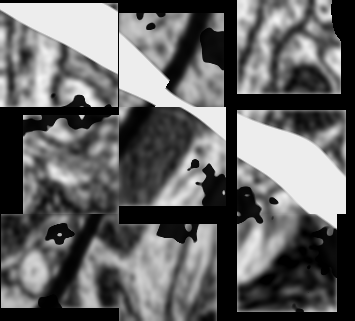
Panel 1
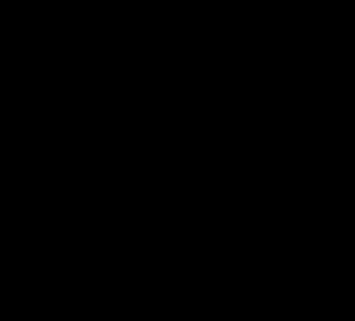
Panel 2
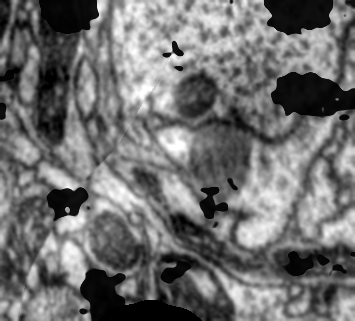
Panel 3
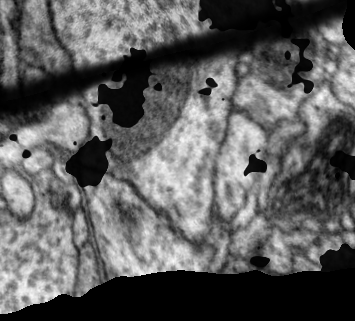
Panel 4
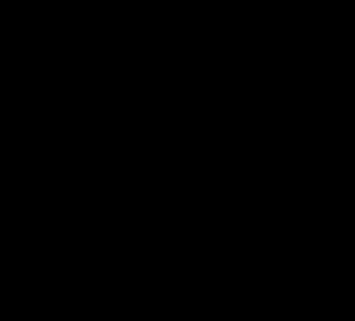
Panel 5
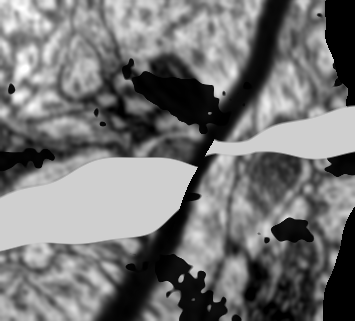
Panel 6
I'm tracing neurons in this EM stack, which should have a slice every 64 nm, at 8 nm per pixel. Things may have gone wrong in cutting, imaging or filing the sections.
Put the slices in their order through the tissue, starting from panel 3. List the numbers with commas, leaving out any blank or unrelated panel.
3, 1, 4, 6

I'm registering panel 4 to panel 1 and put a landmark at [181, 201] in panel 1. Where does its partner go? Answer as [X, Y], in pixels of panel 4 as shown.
[197, 126]

